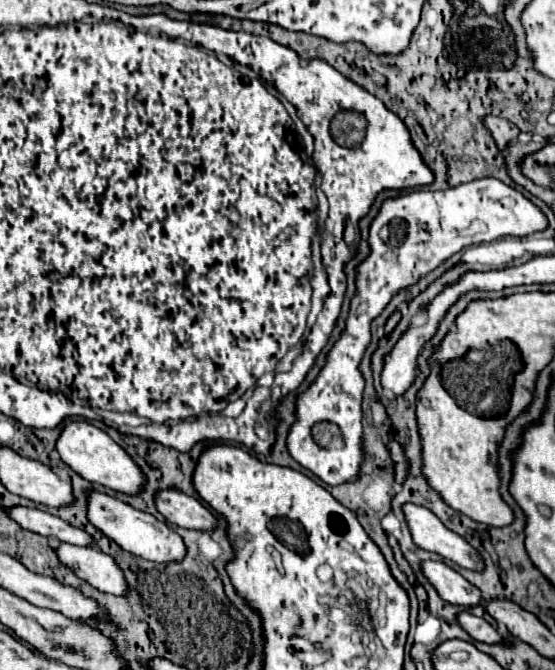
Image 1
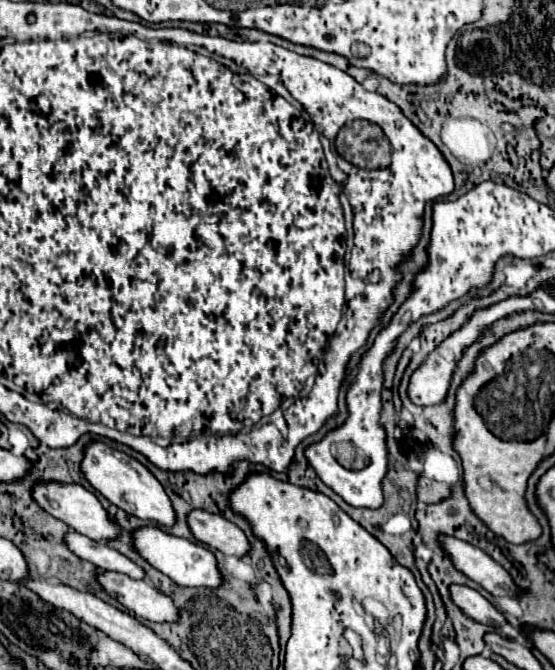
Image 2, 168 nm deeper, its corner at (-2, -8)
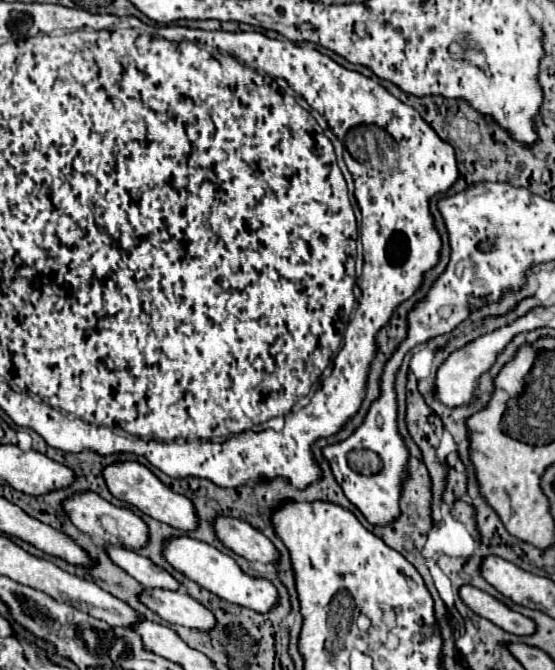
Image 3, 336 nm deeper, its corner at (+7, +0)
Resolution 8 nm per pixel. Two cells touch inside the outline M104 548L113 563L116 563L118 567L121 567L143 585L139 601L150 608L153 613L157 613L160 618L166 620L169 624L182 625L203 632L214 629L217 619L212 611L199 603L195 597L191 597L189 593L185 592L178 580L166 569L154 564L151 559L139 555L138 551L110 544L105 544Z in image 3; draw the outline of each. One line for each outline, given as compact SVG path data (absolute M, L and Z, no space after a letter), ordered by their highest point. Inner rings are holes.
M105 544L104 548L112 562L134 577L143 588L160 588L169 591L182 589L181 584L172 574L154 564L151 559L139 555L138 551L110 544Z
M143 588L139 601L169 624L182 625L197 631L214 629L217 619L210 609L191 597L184 589Z

